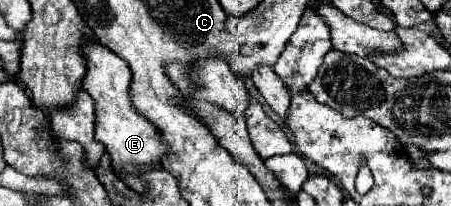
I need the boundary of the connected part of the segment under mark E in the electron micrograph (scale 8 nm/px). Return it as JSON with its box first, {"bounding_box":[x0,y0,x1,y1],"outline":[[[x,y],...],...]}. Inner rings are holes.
{"bounding_box":[83,41,167,183],"outline":[[[87,41],[87,47],[83,47],[83,55],[87,59],[83,89],[95,99],[95,139],[107,147],[111,163],[117,165],[119,171],[125,171],[127,183],[143,183],[141,175],[147,169],[155,169],[157,165],[161,165],[163,155],[167,155],[167,143],[163,143],[157,127],[153,127],[153,123],[149,123],[133,107],[129,91],[131,69],[127,61],[93,41]]]}

